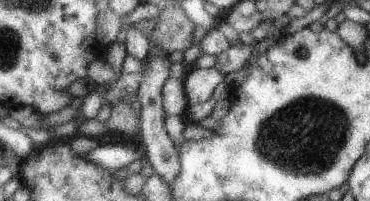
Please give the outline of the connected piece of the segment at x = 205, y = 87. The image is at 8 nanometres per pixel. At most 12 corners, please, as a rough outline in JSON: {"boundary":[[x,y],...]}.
{"boundary":[[189,69],[183,79],[189,106],[207,102],[227,73]]}

